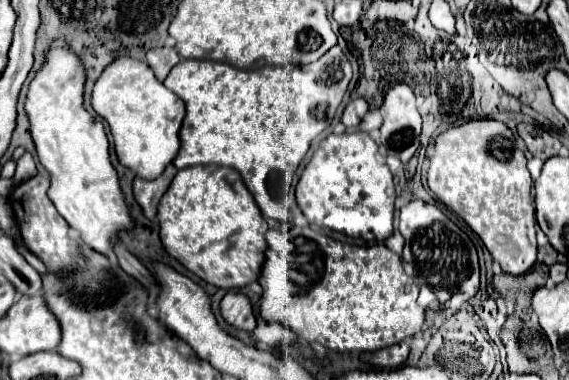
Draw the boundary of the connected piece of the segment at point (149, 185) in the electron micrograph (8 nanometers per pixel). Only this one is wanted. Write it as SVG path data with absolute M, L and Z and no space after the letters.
M170 164L162 176L158 176L156 180L142 180L142 178L134 178L134 198L140 204L144 216L154 222L156 218L156 208L160 198L164 196L164 192L168 190L172 178L176 176L176 168Z

